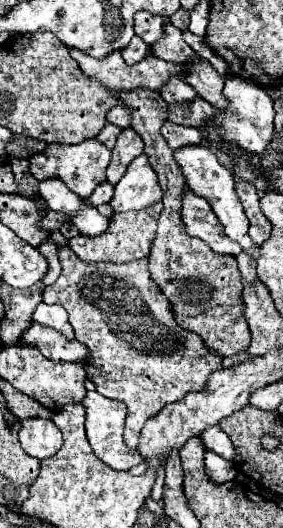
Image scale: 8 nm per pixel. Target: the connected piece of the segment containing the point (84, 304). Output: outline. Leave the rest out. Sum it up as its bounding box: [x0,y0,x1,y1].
[44,237,222,447]

